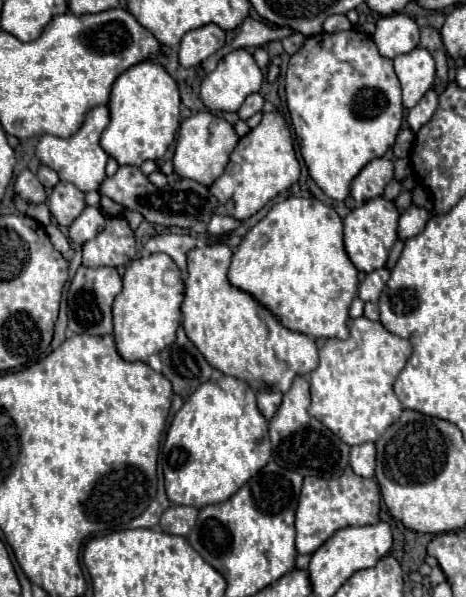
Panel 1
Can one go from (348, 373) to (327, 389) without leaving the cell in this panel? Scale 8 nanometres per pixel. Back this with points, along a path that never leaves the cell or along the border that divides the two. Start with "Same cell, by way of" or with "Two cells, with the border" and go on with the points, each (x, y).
Same cell, by way of (338, 392)

